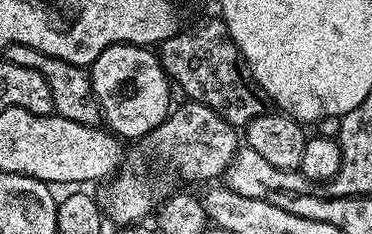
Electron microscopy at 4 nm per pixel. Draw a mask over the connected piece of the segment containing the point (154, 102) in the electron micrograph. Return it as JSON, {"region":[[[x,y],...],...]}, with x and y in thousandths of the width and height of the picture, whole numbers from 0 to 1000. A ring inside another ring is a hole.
{"region":[[[304,192],[258,235],[237,308],[242,389],[263,440],[272,513],[282,547],[320,594],[395,585],[460,479],[457,346],[422,235],[401,205],[376,192]]]}

